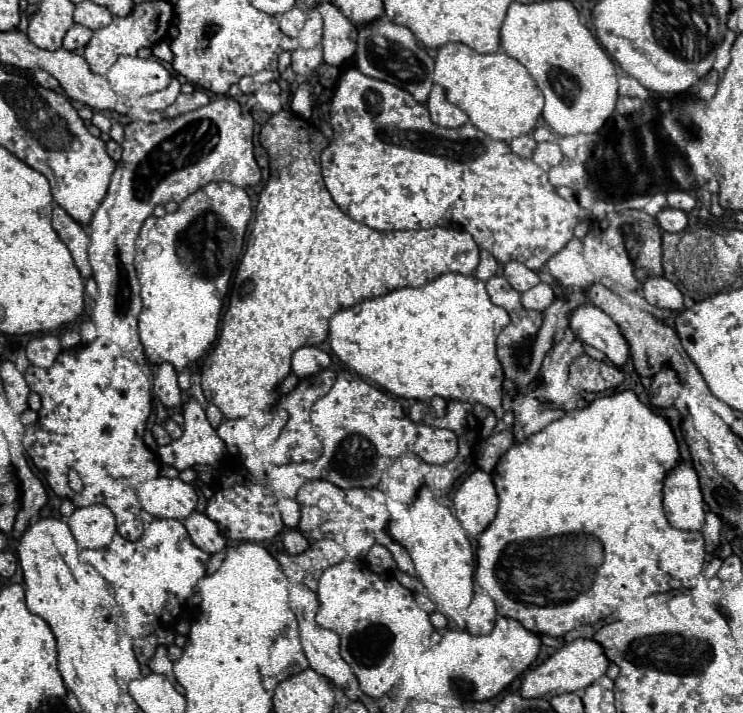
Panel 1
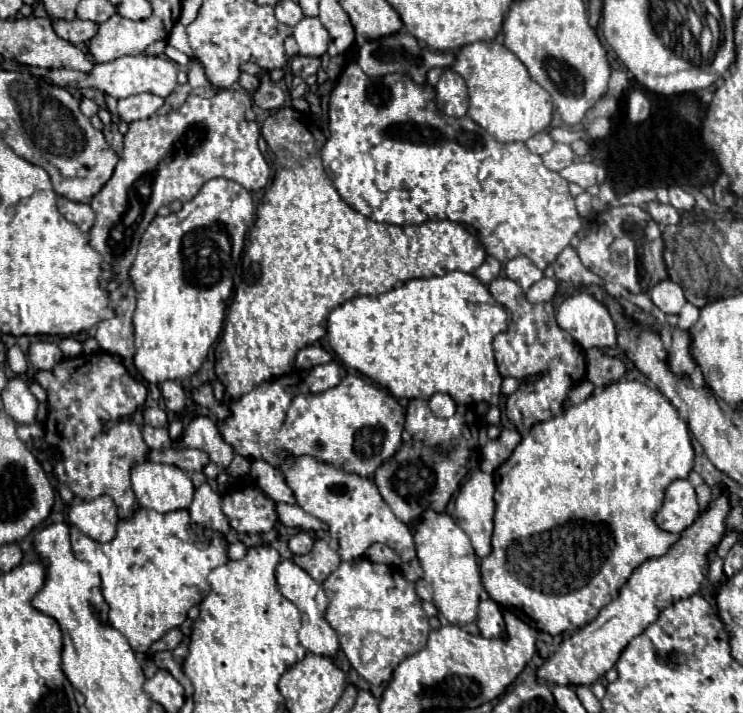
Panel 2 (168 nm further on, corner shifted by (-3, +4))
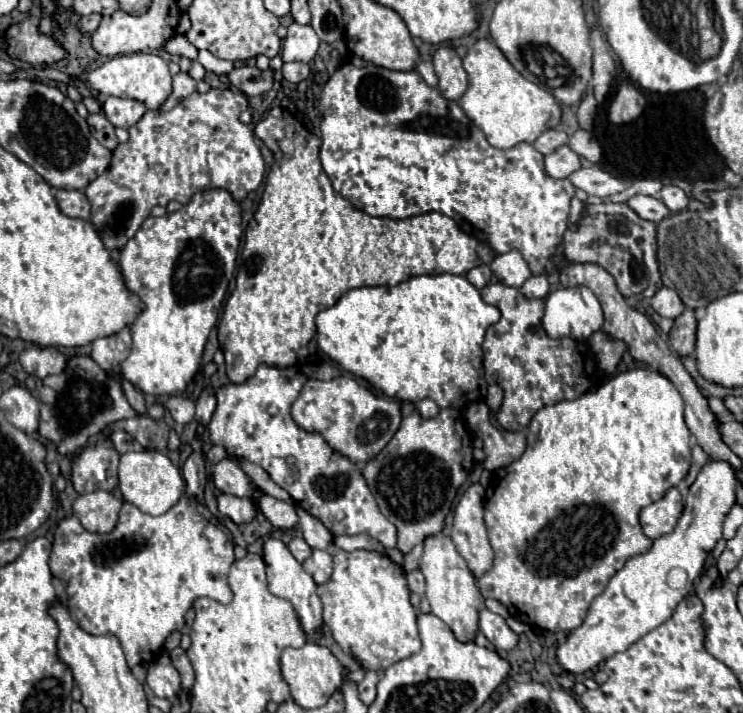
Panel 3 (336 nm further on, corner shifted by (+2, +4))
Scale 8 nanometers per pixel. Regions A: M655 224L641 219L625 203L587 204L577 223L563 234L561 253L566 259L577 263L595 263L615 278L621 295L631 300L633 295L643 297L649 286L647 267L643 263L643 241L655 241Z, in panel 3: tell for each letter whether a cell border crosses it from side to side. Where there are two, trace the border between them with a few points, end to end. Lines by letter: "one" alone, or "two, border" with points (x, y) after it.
A: one

